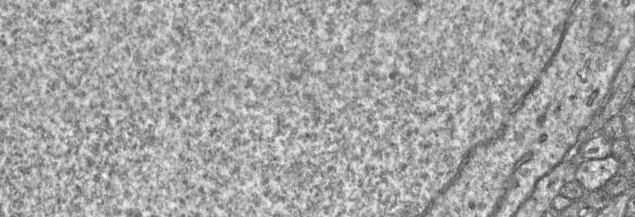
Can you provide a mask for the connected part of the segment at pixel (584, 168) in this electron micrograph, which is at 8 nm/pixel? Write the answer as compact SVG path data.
M613 155L603 159L579 159L574 178L586 192L603 188L606 182L617 174L619 161Z

